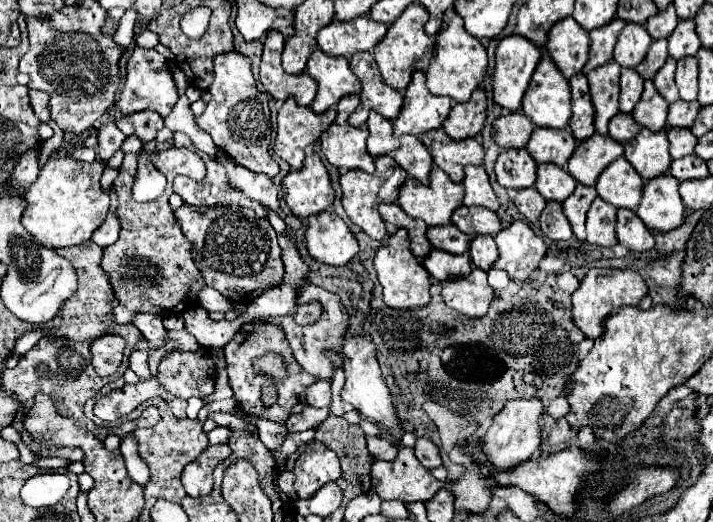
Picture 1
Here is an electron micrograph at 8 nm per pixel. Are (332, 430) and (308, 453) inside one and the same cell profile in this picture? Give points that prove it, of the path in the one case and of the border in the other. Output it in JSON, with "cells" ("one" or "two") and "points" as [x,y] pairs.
{"cells":"two","points":[[315,439],[325,444],[327,448],[333,450],[333,452],[335,452],[335,454],[339,457],[342,474],[337,481]]}

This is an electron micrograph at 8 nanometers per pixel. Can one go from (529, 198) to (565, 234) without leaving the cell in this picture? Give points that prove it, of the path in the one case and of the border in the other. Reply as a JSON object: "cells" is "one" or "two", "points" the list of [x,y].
{"cells":"two","points":[[536,227],[539,223],[541,212],[543,212],[545,206],[547,205],[547,201]]}

